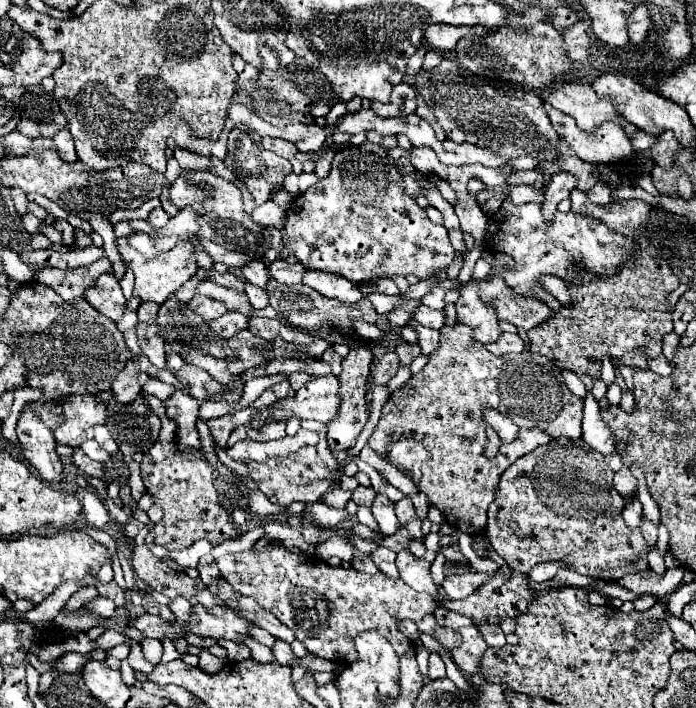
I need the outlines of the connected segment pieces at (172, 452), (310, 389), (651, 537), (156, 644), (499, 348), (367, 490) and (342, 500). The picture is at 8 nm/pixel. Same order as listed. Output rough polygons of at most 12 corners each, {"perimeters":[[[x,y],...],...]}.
{"perimeters":[[[161,419],[141,475],[163,509],[155,543],[185,549],[241,537],[213,487],[213,467],[195,449],[173,447]],[[313,377],[295,397],[255,415],[247,427],[263,429],[291,417],[329,423],[339,411],[339,379]],[[641,517],[641,533],[649,547],[657,541],[657,527]],[[145,638],[140,646],[153,665],[160,663],[163,647],[159,640]],[[503,333],[487,349],[497,357],[521,353],[523,339],[515,333]],[[357,487],[353,501],[371,507],[375,501],[373,487]],[[331,489],[321,503],[343,509],[351,499],[351,491]]]}

